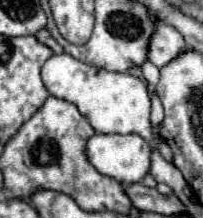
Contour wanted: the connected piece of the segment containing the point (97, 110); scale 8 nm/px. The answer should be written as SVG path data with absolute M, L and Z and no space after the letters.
M69 53L51 55L41 67L41 79L53 97L73 103L97 133L137 133L145 141L149 141L151 147L159 149L168 162L173 161L170 147L151 135L151 99L147 93L147 85L141 79L129 73L115 73L103 67L87 65L71 57Z

